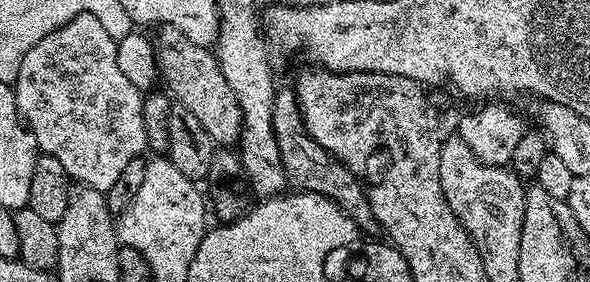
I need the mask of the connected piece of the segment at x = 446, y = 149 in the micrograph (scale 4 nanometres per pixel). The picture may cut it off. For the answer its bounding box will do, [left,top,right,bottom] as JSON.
[440,137,526,262]

